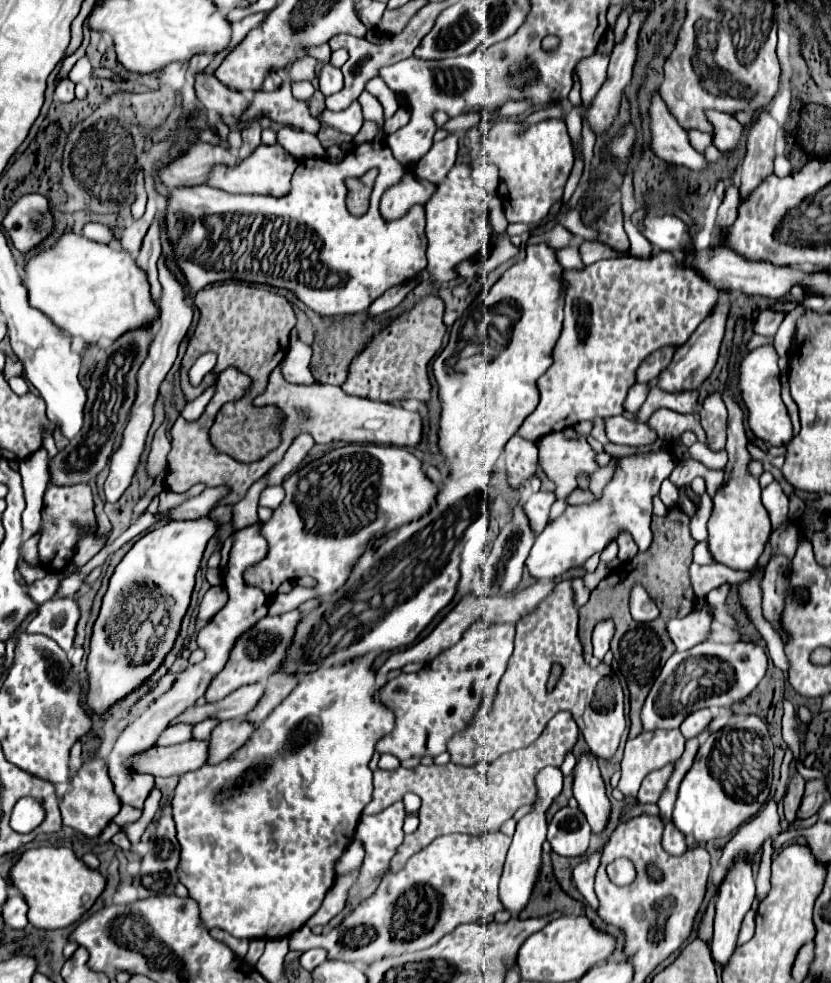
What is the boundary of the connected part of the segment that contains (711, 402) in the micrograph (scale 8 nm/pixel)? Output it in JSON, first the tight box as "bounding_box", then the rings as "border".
{"bounding_box":[699,394,727,452],"border":[[[711,394],[701,410],[699,410],[701,426],[707,434],[707,448],[719,452],[725,448],[725,422],[727,422],[727,408],[723,404],[721,394]]]}

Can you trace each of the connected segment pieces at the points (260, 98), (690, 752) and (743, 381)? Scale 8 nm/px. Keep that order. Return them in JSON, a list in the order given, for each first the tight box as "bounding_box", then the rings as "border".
[{"bounding_box":[245,78,319,134],"border":[[[289,78],[283,82],[281,88],[275,88],[271,92],[267,92],[267,90],[255,92],[255,98],[251,100],[251,104],[245,112],[249,114],[249,118],[253,118],[257,114],[265,114],[267,118],[271,118],[279,124],[291,124],[291,126],[297,126],[311,134],[315,134],[319,130],[319,120],[309,114],[307,104],[293,98]]]},{"bounding_box":[617,729,699,794],"border":[[[679,729],[671,730],[653,730],[653,732],[641,732],[639,736],[627,740],[625,746],[625,756],[623,756],[623,770],[621,770],[621,780],[617,784],[617,790],[621,790],[623,794],[637,794],[641,780],[653,772],[663,768],[665,764],[673,763],[673,774],[675,776],[685,776],[685,772],[689,770],[689,766],[693,764],[693,758],[697,754],[699,748],[699,740],[693,738],[685,744],[685,738]]]},{"bounding_box":[737,344,793,446],"border":[[[771,344],[765,348],[757,348],[749,352],[741,362],[739,362],[739,372],[737,372],[737,392],[741,398],[741,404],[747,410],[747,424],[749,430],[757,440],[769,442],[771,446],[781,446],[787,444],[793,436],[791,430],[791,420],[787,414],[787,408],[781,400],[781,384],[779,384],[779,366],[777,366],[777,352]]]}]

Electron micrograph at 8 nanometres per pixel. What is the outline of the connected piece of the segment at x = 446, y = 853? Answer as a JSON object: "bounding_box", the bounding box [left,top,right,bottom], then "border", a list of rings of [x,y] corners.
{"bounding_box":[289,832,511,964],"border":[[[489,832],[483,836],[439,836],[427,848],[413,854],[403,870],[387,874],[377,892],[337,928],[315,936],[305,924],[293,934],[293,938],[289,938],[289,948],[305,952],[321,946],[327,950],[329,960],[361,960],[365,964],[389,954],[429,948],[459,924],[477,922],[479,918],[503,910],[503,904],[499,902],[499,878],[509,840],[511,838],[501,832]]]}

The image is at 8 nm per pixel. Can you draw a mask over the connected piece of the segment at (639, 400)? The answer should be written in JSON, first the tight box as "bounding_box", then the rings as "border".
{"bounding_box":[625,384,647,412],"border":[[[633,384],[625,398],[625,412],[637,412],[647,398],[647,384]]]}

